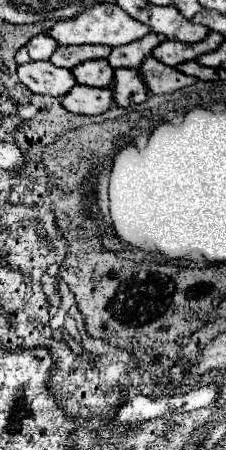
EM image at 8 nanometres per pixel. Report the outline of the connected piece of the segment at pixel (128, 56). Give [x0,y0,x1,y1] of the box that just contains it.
[107,33,167,69]

